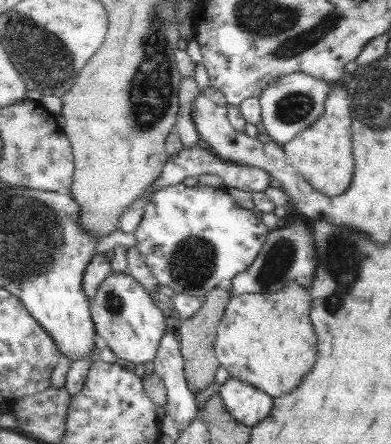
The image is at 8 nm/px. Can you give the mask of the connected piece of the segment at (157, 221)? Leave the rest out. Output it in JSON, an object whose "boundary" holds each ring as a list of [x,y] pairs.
{"boundary":[[[180,183],[157,190],[149,198],[135,237],[138,239],[137,249],[159,284],[169,286],[177,294],[204,299],[216,287],[231,282],[236,274],[252,266],[270,232],[259,213],[240,206],[226,188],[199,183],[188,187]]]}

